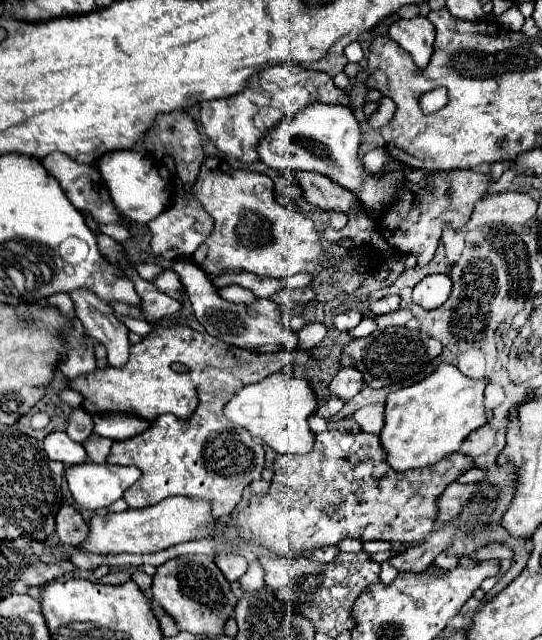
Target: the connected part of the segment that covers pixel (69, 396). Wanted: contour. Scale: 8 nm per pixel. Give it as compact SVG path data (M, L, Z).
M65 389L61 393L61 399L63 399L63 403L67 403L71 407L81 407L81 403L83 403L83 395L77 393L77 391L73 391L73 389Z

